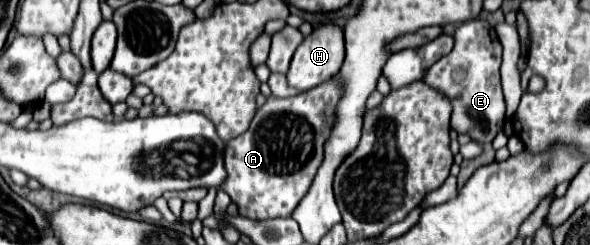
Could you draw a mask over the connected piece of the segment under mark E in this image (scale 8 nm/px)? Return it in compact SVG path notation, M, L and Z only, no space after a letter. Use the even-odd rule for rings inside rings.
M472 19L474 23L462 23L454 33L454 49L438 63L434 63L424 83L434 89L440 89L448 99L452 99L452 119L450 125L458 133L468 133L473 140L485 144L491 143L504 127L504 95L500 85L500 63L502 63L502 45L490 23L484 19Z

